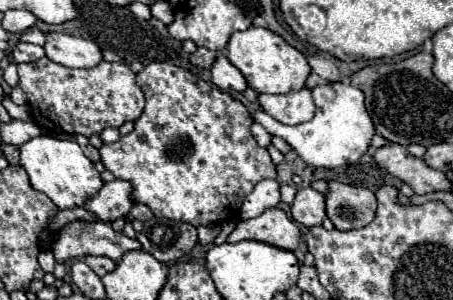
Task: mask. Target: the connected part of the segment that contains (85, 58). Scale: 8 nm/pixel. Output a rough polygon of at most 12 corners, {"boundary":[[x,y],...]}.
{"boundary":[[46,32],[46,56],[68,68],[94,68],[92,40]]}

